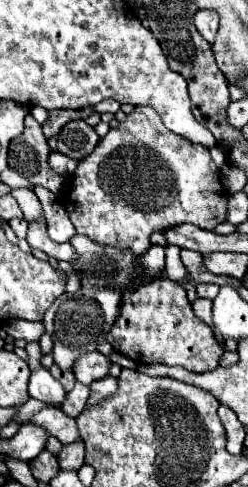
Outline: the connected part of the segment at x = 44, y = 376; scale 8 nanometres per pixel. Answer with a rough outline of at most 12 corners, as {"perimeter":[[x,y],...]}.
{"perimeter":[[43,367],[31,371],[29,395],[63,403],[63,385]]}

